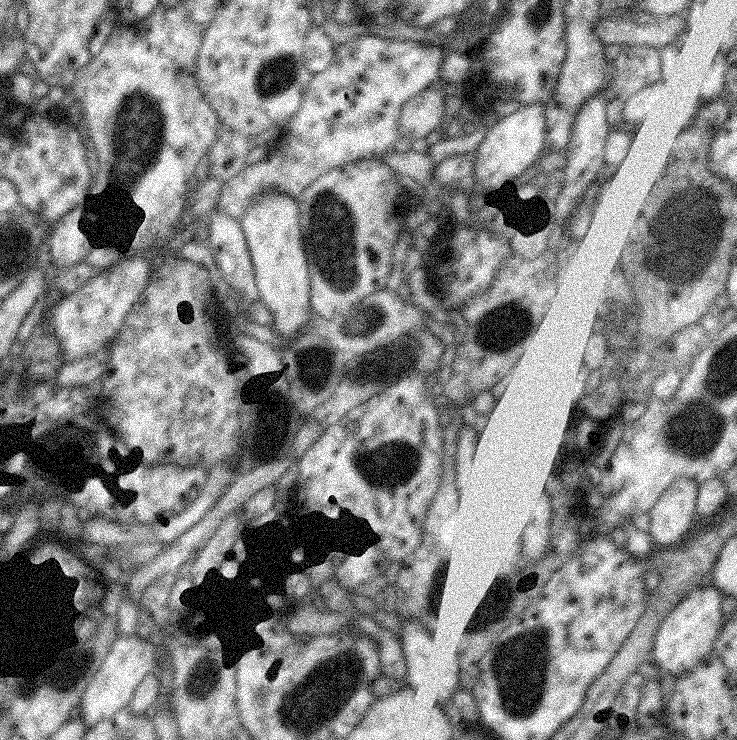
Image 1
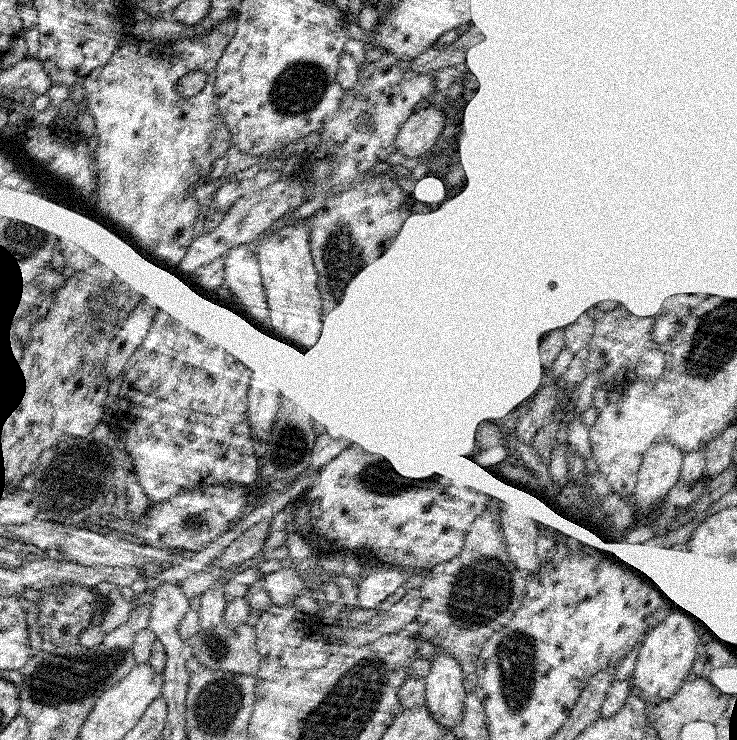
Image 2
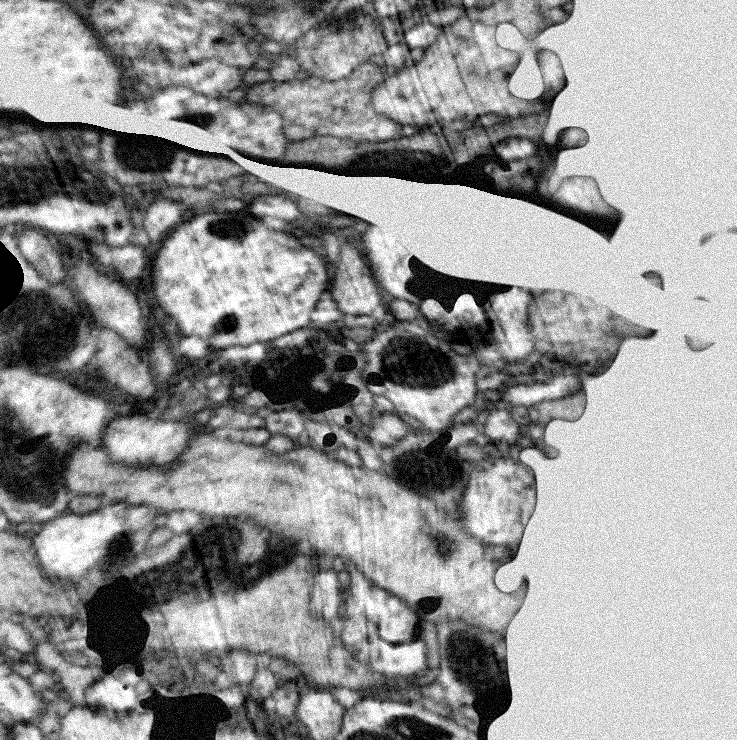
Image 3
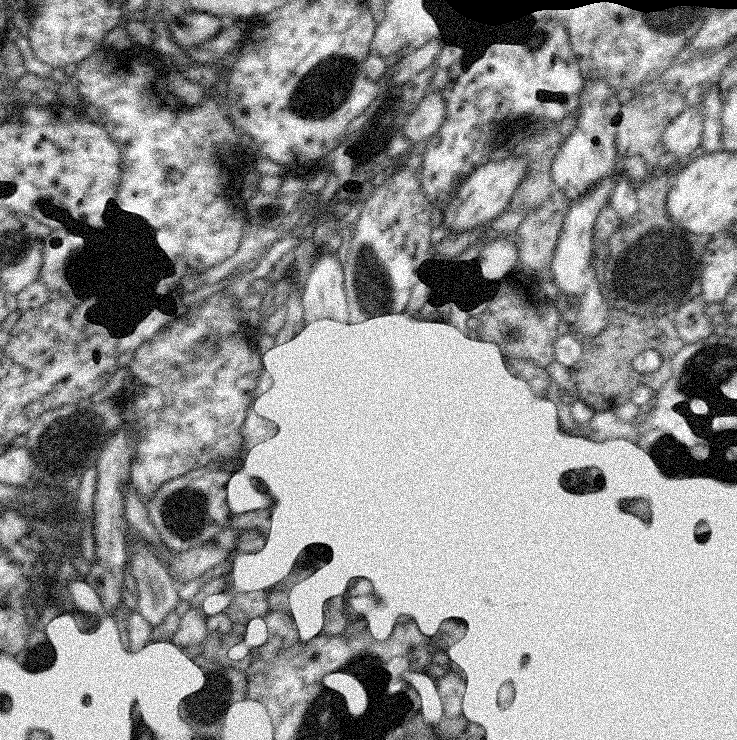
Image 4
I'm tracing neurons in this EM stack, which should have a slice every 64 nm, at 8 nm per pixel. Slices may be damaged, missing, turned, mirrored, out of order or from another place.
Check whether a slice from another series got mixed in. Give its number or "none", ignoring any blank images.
3

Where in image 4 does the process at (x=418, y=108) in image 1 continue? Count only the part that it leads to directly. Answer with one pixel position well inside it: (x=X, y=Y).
(x=426, y=119)

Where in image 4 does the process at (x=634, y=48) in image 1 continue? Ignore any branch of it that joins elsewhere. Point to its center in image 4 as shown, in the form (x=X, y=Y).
(x=641, y=128)

